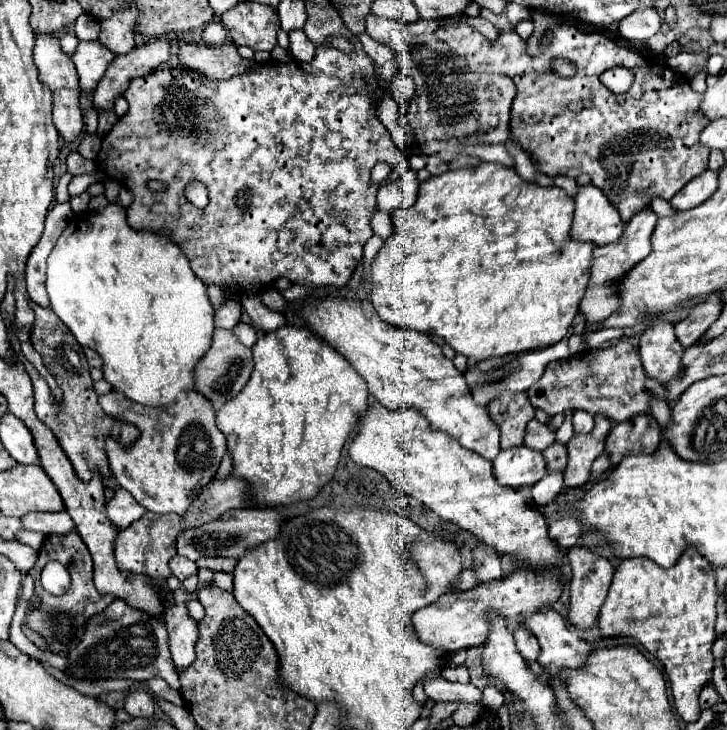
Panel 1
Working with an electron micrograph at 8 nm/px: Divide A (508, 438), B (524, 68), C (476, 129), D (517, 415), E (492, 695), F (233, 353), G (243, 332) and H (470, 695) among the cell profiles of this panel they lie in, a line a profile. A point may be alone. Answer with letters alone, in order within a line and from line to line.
A D
B
C
E
F
G
H

